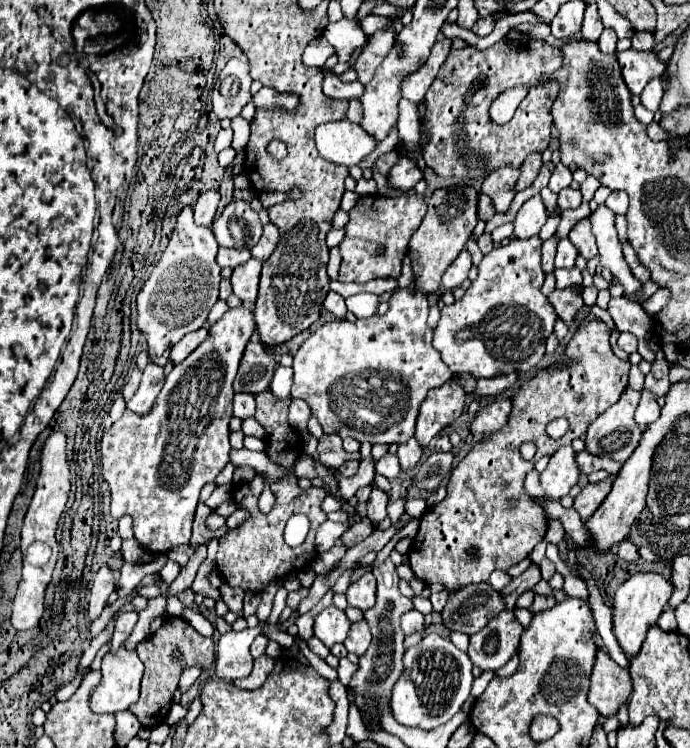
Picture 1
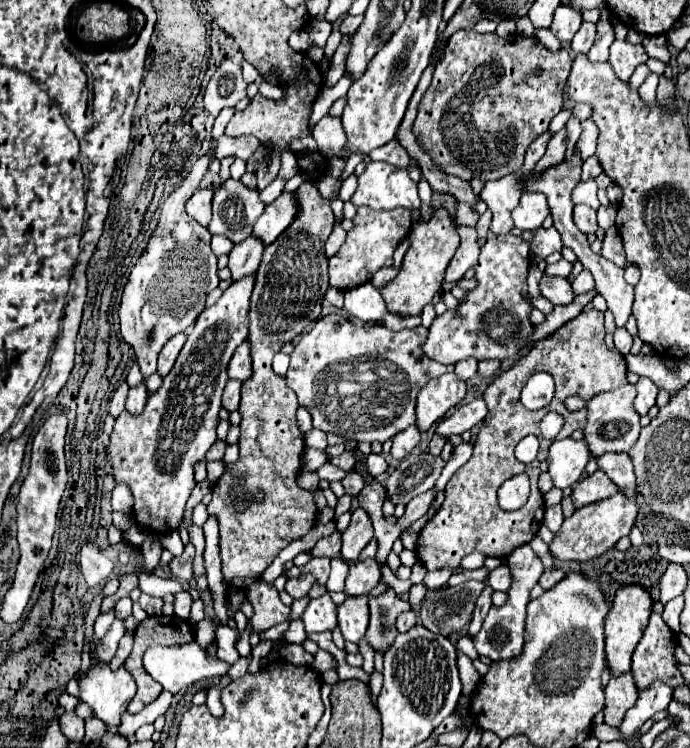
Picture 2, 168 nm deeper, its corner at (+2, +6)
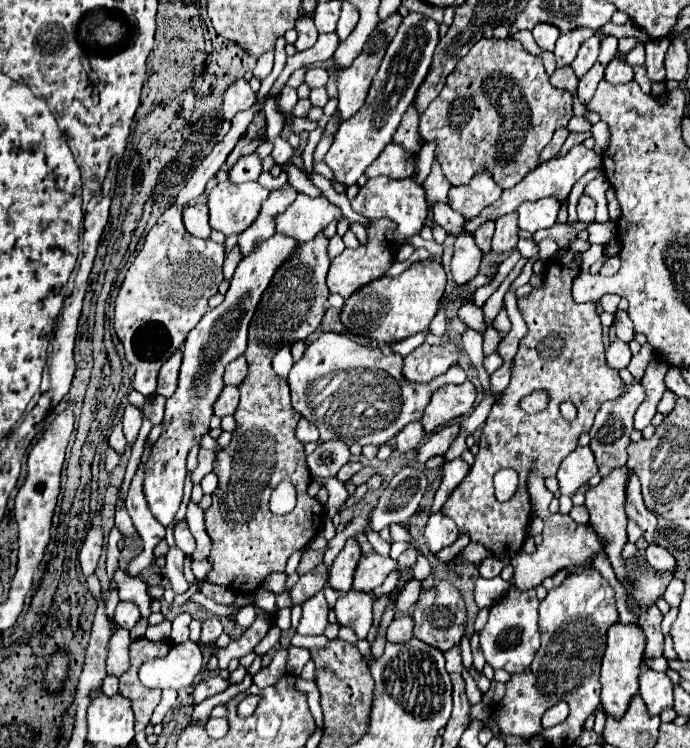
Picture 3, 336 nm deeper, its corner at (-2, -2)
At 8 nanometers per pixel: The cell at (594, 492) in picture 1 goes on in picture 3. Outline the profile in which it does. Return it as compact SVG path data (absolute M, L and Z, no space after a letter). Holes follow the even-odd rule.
M615 468L609 476L605 476L595 488L589 488L585 494L585 508L589 510L589 522L595 528L595 532L607 540L607 550L605 554L611 560L611 566L617 574L617 578L621 580L621 584L625 586L625 590L629 592L631 586L625 582L625 560L621 556L621 550L627 542L627 516L625 516L625 482L627 482L629 470L627 468Z

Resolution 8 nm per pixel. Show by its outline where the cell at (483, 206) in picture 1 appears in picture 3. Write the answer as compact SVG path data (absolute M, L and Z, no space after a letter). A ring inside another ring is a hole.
M411 106L409 112L405 114L399 130L393 136L393 142L403 146L407 152L413 152L413 156L417 156L421 152L421 146L423 146L423 142L417 134L417 124L419 124L419 112L415 106Z

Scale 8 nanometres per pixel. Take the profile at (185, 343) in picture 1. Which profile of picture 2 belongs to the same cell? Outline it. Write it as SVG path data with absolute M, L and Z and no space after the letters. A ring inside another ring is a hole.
M177 334L163 346L163 350L159 354L159 360L157 360L157 372L159 372L161 378L165 378L169 374L169 370L173 368L183 344L185 344L185 334Z

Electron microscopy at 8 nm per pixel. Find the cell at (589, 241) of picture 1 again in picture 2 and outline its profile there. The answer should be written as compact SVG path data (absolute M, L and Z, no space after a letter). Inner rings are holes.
M577 204L575 210L573 210L573 220L583 234L595 234L597 220L595 220L595 210L593 208L589 208L585 204Z

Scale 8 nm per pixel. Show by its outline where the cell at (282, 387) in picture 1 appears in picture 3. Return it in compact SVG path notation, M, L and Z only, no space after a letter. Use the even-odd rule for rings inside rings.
M283 346L275 358L273 358L273 370L277 372L277 376L281 378L287 378L289 376L289 370L293 366L293 358L291 358L291 348L289 346Z

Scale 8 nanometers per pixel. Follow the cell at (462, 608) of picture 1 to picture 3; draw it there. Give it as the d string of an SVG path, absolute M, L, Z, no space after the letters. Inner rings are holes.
M441 580L429 592L421 592L413 608L413 620L415 620L415 638L445 652L455 644L459 644L465 634L465 622L467 622L465 602L453 584Z

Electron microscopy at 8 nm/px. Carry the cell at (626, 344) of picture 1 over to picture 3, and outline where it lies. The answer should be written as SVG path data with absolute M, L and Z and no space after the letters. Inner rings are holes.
M615 340L609 344L607 348L607 362L609 366L621 370L621 368L627 368L627 364L631 362L631 350L629 350L629 344L627 342L621 342L621 340Z

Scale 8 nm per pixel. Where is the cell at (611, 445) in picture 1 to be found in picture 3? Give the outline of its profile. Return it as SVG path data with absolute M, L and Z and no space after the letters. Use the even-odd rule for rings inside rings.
M639 382L627 386L627 390L617 398L617 400L609 400L605 404L601 404L599 412L595 414L595 424L589 430L591 436L591 450L595 454L597 460L598 474L607 476L613 468L621 468L627 464L627 446L631 444L631 432L633 432L633 416L639 408L639 402L645 400L645 390Z

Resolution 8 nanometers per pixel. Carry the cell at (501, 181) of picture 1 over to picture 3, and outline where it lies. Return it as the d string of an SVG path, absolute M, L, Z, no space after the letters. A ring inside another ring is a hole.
M517 212L501 216L495 220L495 234L493 234L493 252L509 252L517 248L519 242L519 228L517 228Z

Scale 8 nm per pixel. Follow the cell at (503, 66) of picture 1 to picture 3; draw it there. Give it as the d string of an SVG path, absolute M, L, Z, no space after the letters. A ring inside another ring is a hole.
M481 38L463 56L455 70L447 76L441 94L421 114L419 136L425 142L435 142L435 160L441 164L445 178L453 184L467 184L475 172L491 172L501 188L513 188L527 172L539 166L539 152L549 144L553 132L573 116L573 96L567 90L551 86L541 58L523 50L521 42L513 38L495 40Z

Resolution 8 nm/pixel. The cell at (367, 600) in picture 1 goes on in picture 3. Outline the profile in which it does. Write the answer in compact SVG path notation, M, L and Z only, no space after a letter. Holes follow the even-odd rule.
M375 552L363 554L359 560L359 566L355 570L353 590L371 594L377 586L383 584L383 580L389 576L391 570L395 570L395 566L397 566L397 560L393 558L383 558Z

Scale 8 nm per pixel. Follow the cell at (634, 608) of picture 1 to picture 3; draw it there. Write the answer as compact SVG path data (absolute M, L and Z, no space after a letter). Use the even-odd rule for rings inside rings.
M615 622L607 632L607 648L601 664L601 704L609 716L621 718L629 706L631 696L637 692L637 676L641 672L645 650L645 632L641 632L639 624L623 624Z

